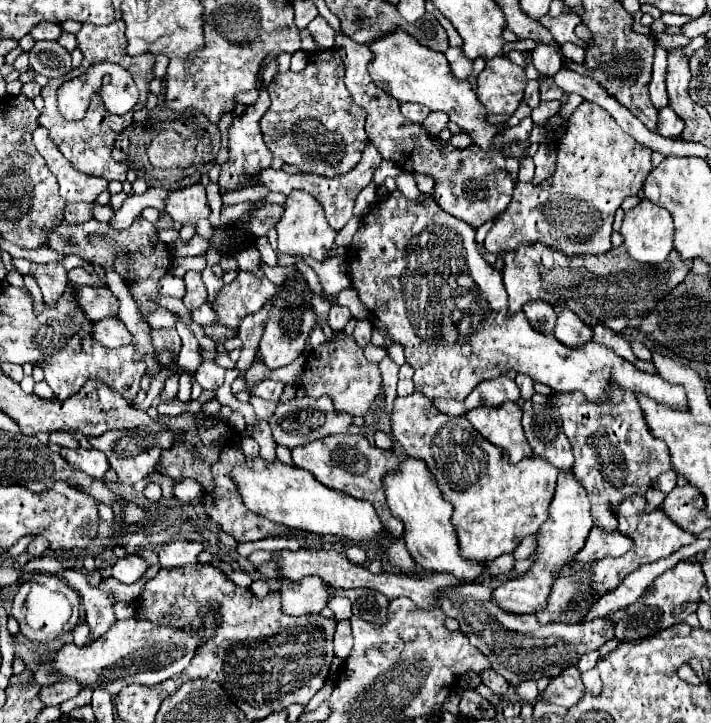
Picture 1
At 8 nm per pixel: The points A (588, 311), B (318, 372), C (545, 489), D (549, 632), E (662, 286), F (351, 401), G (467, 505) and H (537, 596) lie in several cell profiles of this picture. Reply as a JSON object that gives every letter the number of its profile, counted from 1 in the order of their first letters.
{"A":1,"B":2,"C":3,"D":4,"E":1,"F":2,"G":3,"H":5}

